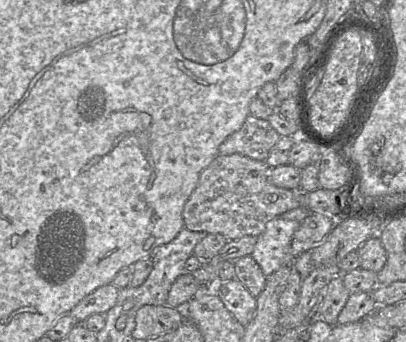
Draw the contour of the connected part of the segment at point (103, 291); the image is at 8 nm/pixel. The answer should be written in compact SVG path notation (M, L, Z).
M105 285L83 298L68 314L78 323L84 321L93 314L105 314L113 308L117 302L119 290L113 285Z

